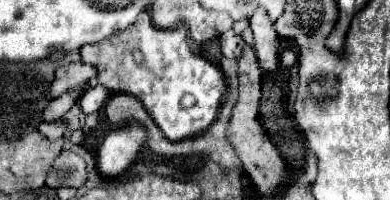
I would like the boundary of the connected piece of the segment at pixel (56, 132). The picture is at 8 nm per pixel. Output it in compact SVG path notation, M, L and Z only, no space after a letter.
M61 121L41 123L37 129L39 129L39 133L41 133L45 139L49 139L49 141L57 141L57 139L61 139L63 133L65 133L65 125L63 125Z

